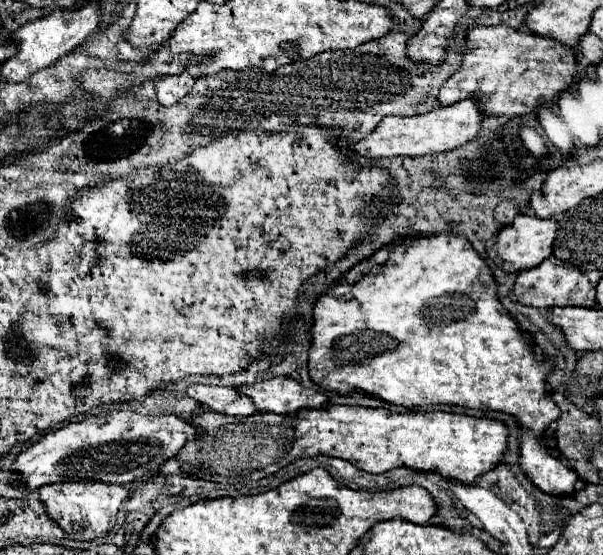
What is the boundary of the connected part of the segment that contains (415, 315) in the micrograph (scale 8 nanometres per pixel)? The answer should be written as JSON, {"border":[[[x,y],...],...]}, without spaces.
{"border":[[[451,233],[399,241],[383,265],[371,269],[353,285],[343,279],[337,281],[315,303],[309,347],[309,377],[315,385],[339,395],[359,391],[403,407],[441,403],[509,413],[521,429],[519,465],[525,477],[543,493],[571,495],[577,473],[563,461],[549,457],[545,445],[537,441],[561,415],[545,393],[545,379],[551,371],[553,365],[537,359],[533,347],[521,337],[515,319],[497,299],[497,285],[487,263],[467,239]]]}

